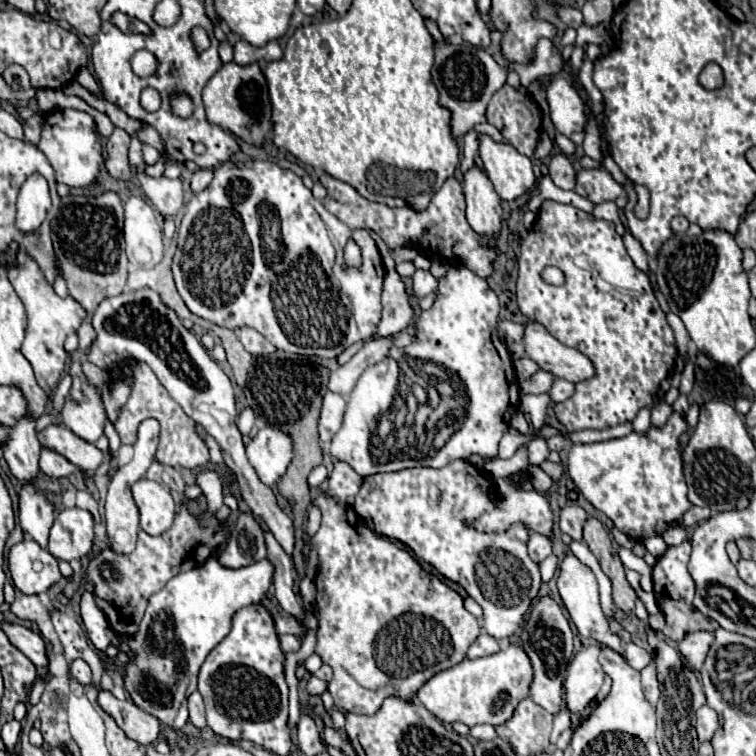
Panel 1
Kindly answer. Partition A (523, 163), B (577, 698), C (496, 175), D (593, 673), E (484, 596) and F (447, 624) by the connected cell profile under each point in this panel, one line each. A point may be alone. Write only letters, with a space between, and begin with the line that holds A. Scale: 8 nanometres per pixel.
A C
B D
E
F

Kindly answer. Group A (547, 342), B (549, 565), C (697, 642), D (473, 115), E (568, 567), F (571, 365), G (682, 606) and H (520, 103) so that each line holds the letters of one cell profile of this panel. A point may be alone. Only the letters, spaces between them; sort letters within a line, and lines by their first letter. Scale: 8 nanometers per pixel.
A F
B
C
D
E
G
H

